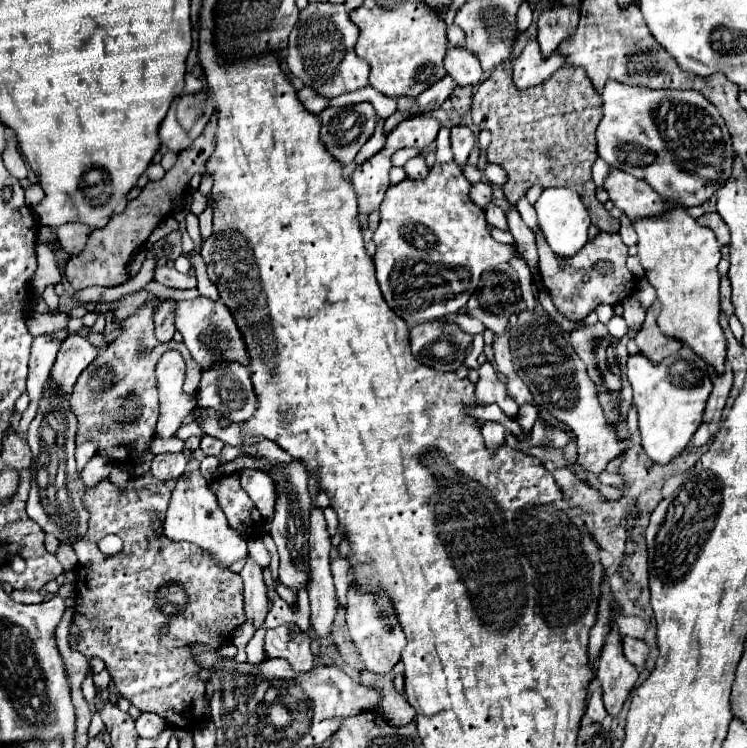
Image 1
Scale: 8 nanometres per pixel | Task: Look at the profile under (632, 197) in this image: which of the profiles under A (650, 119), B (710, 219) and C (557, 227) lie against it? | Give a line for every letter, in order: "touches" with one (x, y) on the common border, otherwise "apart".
A: touches (645, 181)
B: apart
C: apart

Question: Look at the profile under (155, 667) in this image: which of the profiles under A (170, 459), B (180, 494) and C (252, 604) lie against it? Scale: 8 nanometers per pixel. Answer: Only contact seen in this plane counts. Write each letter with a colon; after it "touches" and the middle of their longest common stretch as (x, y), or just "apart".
A: touches (155, 477)
B: touches (217, 564)
C: touches (242, 596)

